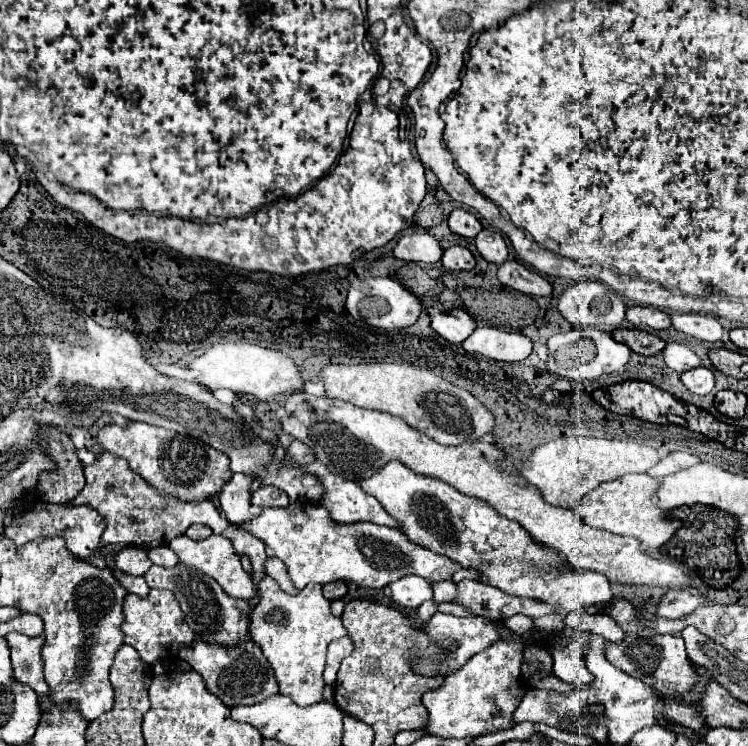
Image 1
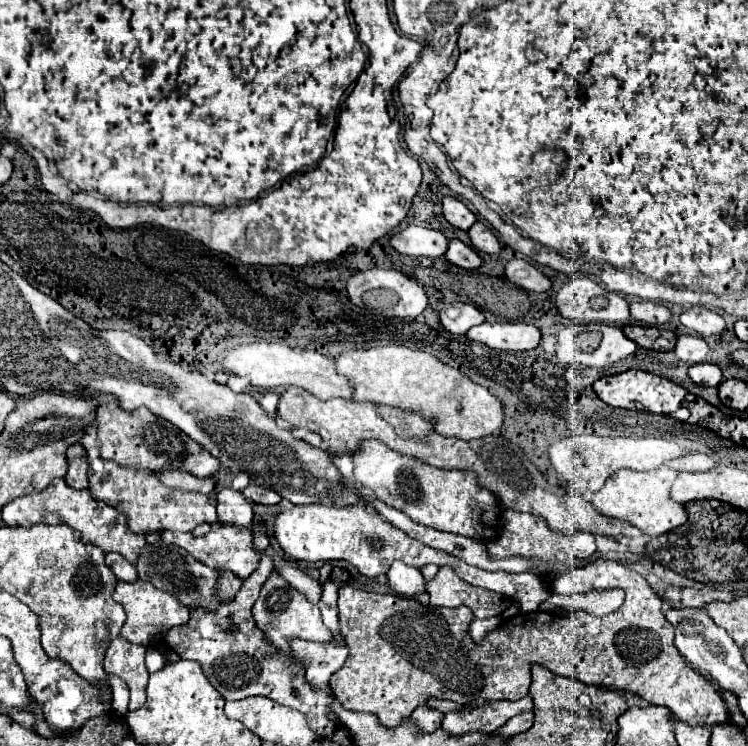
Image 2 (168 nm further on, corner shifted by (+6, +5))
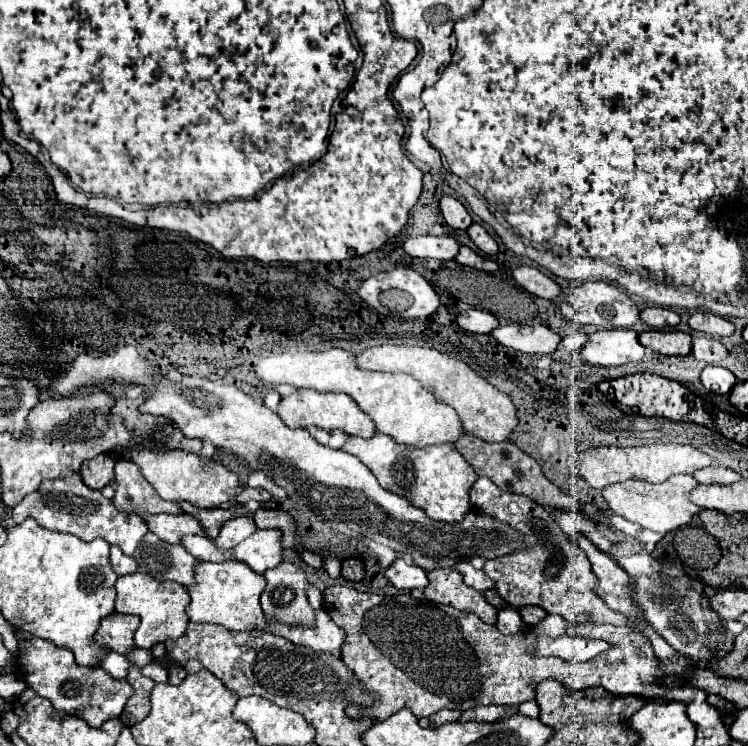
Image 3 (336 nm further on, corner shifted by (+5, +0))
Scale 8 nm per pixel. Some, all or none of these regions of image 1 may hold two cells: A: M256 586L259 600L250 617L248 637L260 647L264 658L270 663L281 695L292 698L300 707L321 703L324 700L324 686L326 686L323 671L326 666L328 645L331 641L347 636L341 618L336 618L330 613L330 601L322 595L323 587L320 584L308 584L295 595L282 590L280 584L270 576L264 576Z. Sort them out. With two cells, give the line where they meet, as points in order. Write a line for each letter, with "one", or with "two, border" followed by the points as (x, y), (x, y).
A: one

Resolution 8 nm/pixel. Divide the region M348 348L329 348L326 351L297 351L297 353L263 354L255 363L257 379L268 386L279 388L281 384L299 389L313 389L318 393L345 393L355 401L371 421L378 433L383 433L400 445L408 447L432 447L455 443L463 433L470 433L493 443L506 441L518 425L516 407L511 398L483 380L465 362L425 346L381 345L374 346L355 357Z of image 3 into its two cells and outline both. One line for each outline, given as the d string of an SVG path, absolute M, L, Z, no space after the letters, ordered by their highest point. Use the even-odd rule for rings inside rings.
M405 344L374 346L357 355L356 365L361 370L406 373L413 376L439 402L450 406L456 412L464 433L470 433L482 441L506 441L518 425L515 404L506 393L483 380L483 377L477 375L465 362L445 355L437 349L425 346L411 347Z
M340 347L329 348L326 351L297 351L297 353L283 351L283 353L271 353L271 355L267 353L255 363L254 372L258 380L275 388L279 388L281 384L287 384L293 385L297 390L307 388L318 393L345 393L364 413L367 413L367 416L375 423L378 433L392 437L400 445L422 449L422 447L455 443L459 436L462 436L464 432L456 412L450 406L439 402L413 376L406 373L361 370L356 365L355 356L348 348Z

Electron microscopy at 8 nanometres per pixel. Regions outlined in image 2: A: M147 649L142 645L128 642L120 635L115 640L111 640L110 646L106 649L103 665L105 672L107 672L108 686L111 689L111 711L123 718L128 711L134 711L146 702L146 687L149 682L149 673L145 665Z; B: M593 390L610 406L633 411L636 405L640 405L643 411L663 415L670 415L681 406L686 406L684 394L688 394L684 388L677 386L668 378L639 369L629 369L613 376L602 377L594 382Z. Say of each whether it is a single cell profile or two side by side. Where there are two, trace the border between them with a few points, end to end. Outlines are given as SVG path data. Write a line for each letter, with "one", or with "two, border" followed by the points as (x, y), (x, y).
A: two, border (107, 673), (113, 673), (127, 685), (129, 692), (127, 708), (129, 710)
B: one

